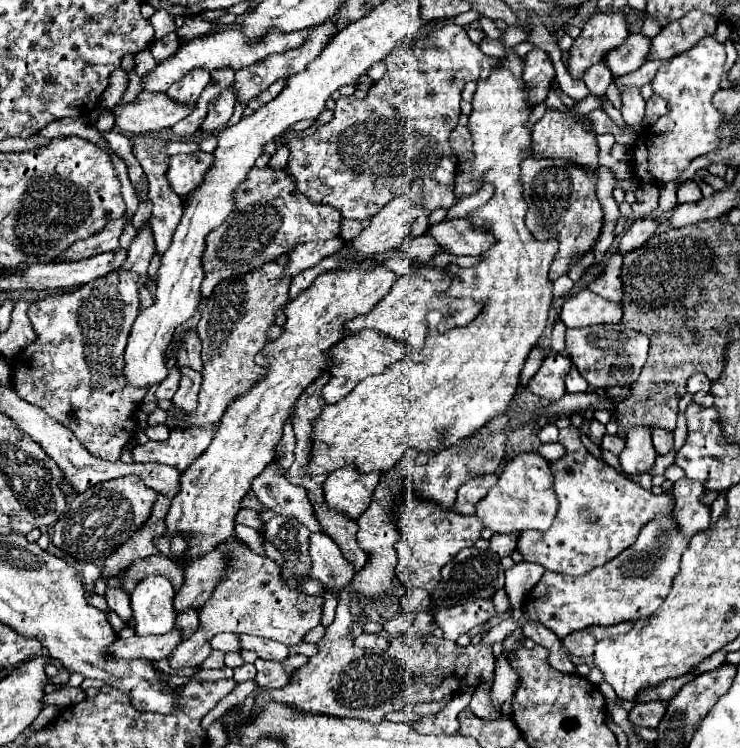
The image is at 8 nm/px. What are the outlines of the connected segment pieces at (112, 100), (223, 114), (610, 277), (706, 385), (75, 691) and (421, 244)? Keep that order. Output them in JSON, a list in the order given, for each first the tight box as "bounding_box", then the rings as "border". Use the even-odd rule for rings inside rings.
[{"bounding_box":[100,67,128,109],"border":[[[118,67],[118,69],[112,71],[112,75],[110,75],[110,83],[108,83],[106,91],[102,93],[100,105],[106,107],[106,109],[112,109],[116,103],[122,101],[126,87],[128,87],[128,73],[126,73],[122,67]]]},{"bounding_box":[200,87,236,135],"border":[[[228,87],[216,101],[210,103],[208,117],[206,117],[206,121],[202,123],[202,127],[200,127],[202,135],[210,135],[212,131],[224,129],[226,123],[230,121],[232,113],[234,113],[234,105],[236,105],[236,97],[234,97],[234,93],[232,93],[232,87]]]},{"bounding_box":[588,255,622,301],"border":[[[612,255],[612,261],[604,265],[604,271],[598,275],[598,279],[588,283],[588,289],[612,299],[612,301],[622,301],[622,281],[620,281],[620,269],[622,269],[622,255]]]},{"bounding_box":[688,375,710,393],"border":[[[694,375],[688,379],[688,393],[698,393],[698,391],[710,391],[710,381],[706,375]]]},{"bounding_box":[42,685,86,707],"border":[[[66,685],[66,687],[58,689],[56,693],[44,695],[42,703],[44,703],[44,705],[52,705],[52,703],[54,703],[54,705],[68,707],[68,705],[80,703],[80,701],[84,701],[84,699],[86,699],[86,693],[84,693],[82,687],[70,687],[70,685]]]},{"bounding_box":[398,235,440,261],"border":[[[422,235],[422,237],[414,237],[414,239],[404,239],[404,243],[398,247],[398,251],[402,251],[404,257],[408,257],[408,259],[428,261],[430,257],[436,255],[436,251],[440,251],[440,247],[438,247],[438,243],[434,243],[432,237]]]}]

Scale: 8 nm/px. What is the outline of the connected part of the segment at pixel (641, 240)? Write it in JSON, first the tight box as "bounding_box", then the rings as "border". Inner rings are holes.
{"bounding_box":[620,219,656,251],"border":[[[636,219],[630,225],[630,231],[626,231],[620,239],[620,249],[628,251],[628,249],[638,249],[642,247],[650,235],[656,231],[656,223],[652,219]]]}

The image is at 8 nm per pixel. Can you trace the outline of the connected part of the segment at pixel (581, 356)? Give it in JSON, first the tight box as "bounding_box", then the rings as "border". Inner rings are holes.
{"bounding_box":[566,325,650,387],"border":[[[594,325],[584,329],[566,331],[566,347],[574,359],[574,367],[594,387],[632,385],[646,361],[650,339],[634,329],[622,329],[620,325]]]}

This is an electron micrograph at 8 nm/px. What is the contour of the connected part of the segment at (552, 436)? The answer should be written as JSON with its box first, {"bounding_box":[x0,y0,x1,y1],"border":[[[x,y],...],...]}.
{"bounding_box":[538,423,558,443],"border":[[[554,423],[544,425],[544,427],[540,429],[540,433],[538,433],[538,439],[540,439],[542,443],[556,443],[556,441],[558,441],[558,427],[556,427]]]}

